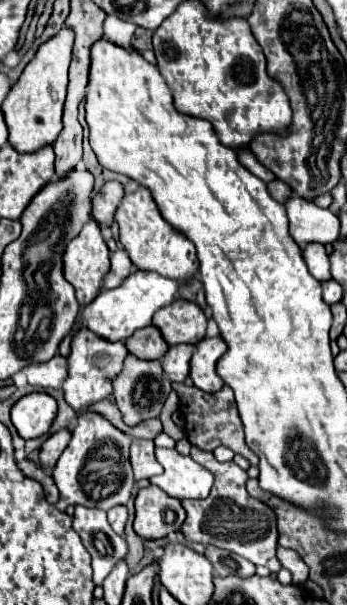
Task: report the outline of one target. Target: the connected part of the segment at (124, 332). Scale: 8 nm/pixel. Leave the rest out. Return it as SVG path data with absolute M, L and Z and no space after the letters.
M118 249L110 255L110 271L104 277L104 289L108 291L100 291L98 297L92 303L88 303L88 307L82 309L80 319L74 323L74 331L86 327L106 341L126 341L134 331L148 327L152 323L152 315L160 307L174 301L174 295L178 291L178 281L148 271L130 273L130 269L132 269L132 261L124 249Z

